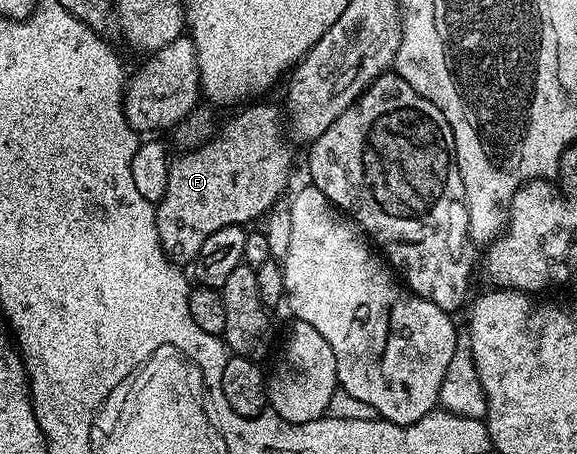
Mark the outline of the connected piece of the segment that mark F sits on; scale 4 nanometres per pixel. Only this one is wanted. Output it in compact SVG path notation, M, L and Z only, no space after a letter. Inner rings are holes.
M258 103L246 105L239 115L234 115L222 128L211 134L205 141L181 152L182 156L178 160L170 163L170 172L168 173L167 189L164 197L156 204L154 216L156 217L156 233L160 237L160 245L164 249L164 253L172 262L179 265L193 264L196 253L200 253L200 245L204 245L204 241L208 241L208 237L212 233L216 233L216 229L224 229L225 227L236 227L239 225L250 225L254 219L265 216L266 212L283 198L282 195L286 191L286 182L290 179L290 147L286 143L282 143L282 131L284 135L284 115L281 110L278 111L270 103Z

